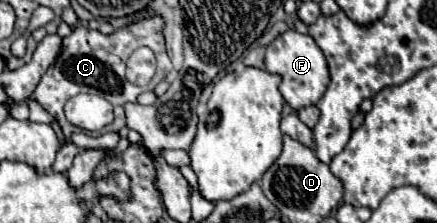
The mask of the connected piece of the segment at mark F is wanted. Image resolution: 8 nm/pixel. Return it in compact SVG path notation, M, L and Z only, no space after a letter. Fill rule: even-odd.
M296 29L284 31L266 47L264 63L266 63L268 73L276 73L282 77L280 93L286 99L286 103L296 111L302 107L314 105L324 95L324 91L330 83L324 53L320 53L320 47L316 45L316 41L312 41L312 37L298 33Z

